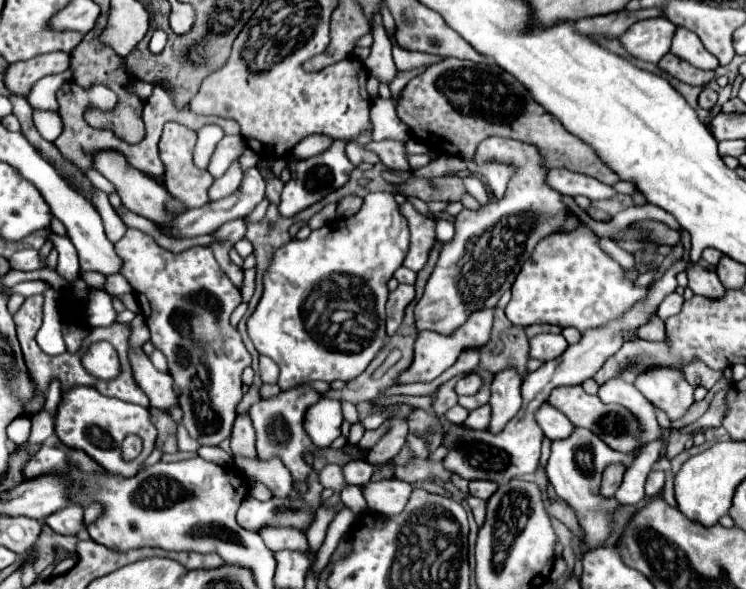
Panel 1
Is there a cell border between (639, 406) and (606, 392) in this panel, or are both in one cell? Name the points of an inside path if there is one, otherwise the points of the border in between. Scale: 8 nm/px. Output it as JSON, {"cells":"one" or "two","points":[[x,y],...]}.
{"cells":"one","points":[[623,390]]}

